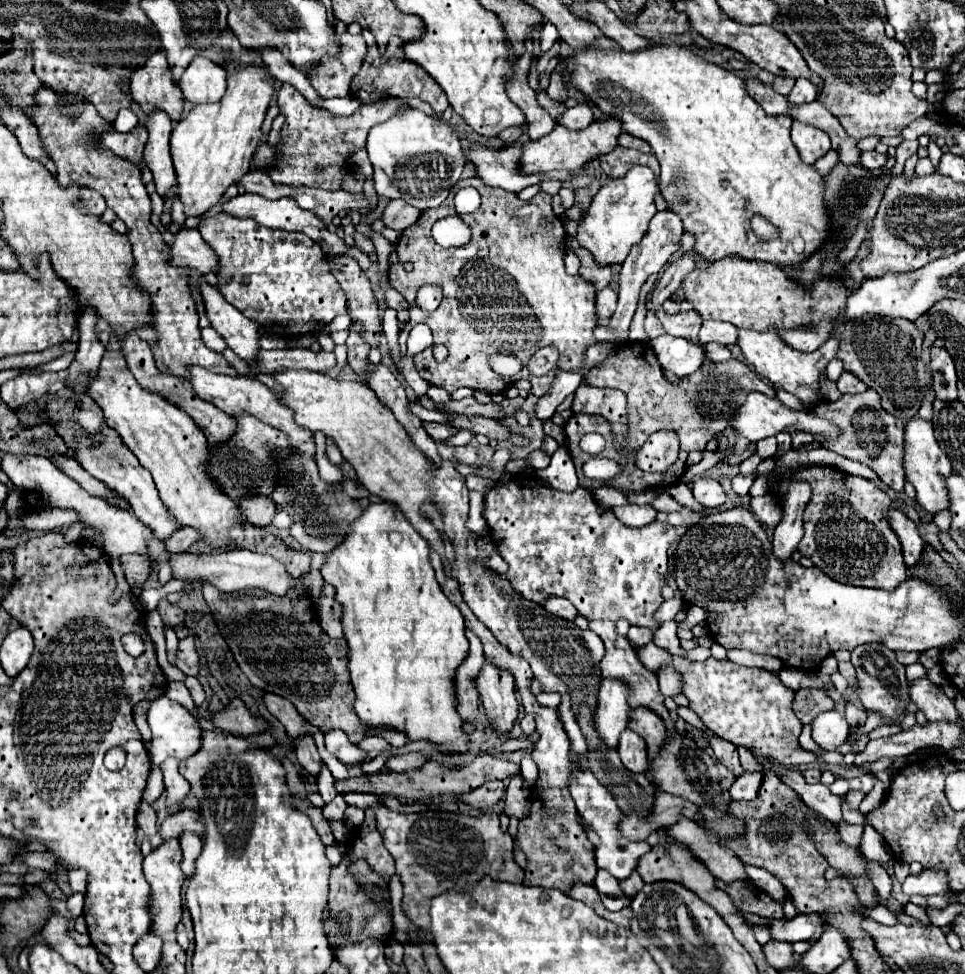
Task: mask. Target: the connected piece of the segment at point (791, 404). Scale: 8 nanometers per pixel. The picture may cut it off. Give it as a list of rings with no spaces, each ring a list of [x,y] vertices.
[[[774,385],[774,389],[776,391],[776,396],[778,399],[786,406],[794,410],[803,409],[803,404],[792,394],[778,388]]]

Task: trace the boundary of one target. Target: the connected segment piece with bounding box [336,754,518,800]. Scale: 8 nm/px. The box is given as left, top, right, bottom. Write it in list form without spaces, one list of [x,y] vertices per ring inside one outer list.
[[[482,754],[482,756],[476,756],[466,766],[442,766],[438,762],[428,762],[428,764],[424,764],[418,770],[408,770],[408,772],[402,772],[402,774],[384,770],[384,772],[378,772],[378,774],[372,774],[372,776],[364,776],[364,778],[338,780],[336,788],[338,788],[340,794],[344,790],[356,790],[356,792],[374,792],[378,796],[380,794],[394,794],[394,796],[400,796],[400,798],[420,800],[424,796],[462,794],[462,792],[468,792],[468,790],[474,790],[474,788],[482,786],[488,780],[494,780],[494,778],[504,780],[504,778],[514,776],[514,774],[518,774],[518,766],[514,762],[508,762],[508,760],[502,760],[502,758],[494,758],[494,756]]]

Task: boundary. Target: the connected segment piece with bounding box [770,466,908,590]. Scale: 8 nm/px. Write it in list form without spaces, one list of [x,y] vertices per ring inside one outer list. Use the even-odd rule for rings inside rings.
[[[804,466],[784,480],[772,482],[770,494],[782,502],[792,482],[808,482],[812,486],[812,498],[804,508],[804,536],[798,552],[808,556],[814,566],[842,584],[866,588],[894,590],[908,578],[902,544],[884,516],[896,508],[886,492],[870,480],[850,476],[834,466]]]

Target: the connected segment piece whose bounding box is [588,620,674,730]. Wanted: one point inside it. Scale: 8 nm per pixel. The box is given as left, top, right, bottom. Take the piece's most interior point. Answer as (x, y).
(620, 660)

